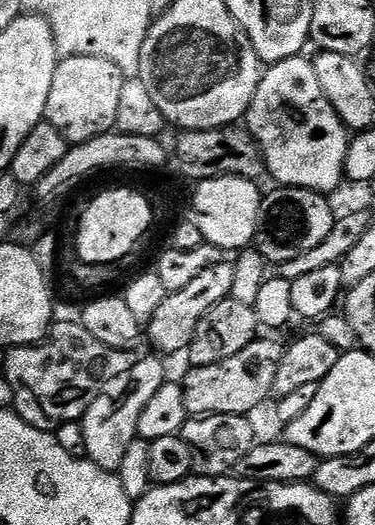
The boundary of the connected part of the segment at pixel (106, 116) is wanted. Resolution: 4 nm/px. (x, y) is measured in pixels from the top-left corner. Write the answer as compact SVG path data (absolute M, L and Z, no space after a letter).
M67 55L59 58L56 77L52 77L52 89L48 92L45 122L60 129L70 145L92 141L92 137L100 137L115 130L120 93L126 78L118 66L104 57Z

